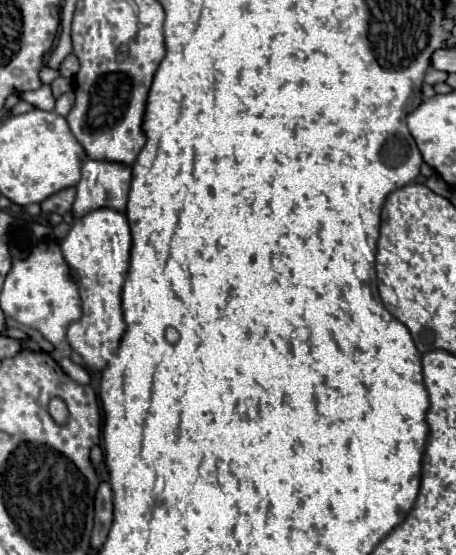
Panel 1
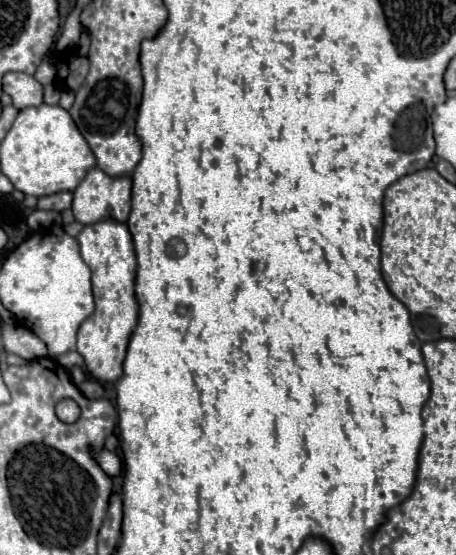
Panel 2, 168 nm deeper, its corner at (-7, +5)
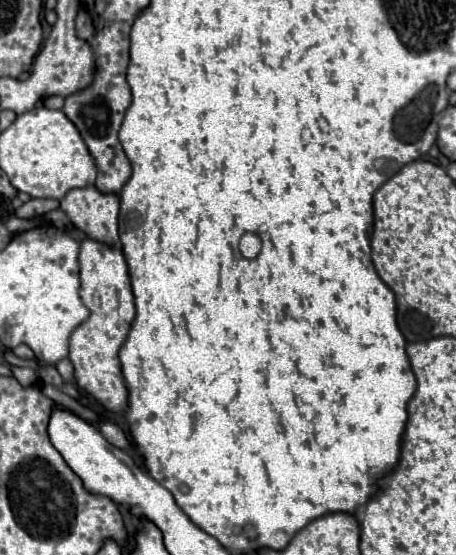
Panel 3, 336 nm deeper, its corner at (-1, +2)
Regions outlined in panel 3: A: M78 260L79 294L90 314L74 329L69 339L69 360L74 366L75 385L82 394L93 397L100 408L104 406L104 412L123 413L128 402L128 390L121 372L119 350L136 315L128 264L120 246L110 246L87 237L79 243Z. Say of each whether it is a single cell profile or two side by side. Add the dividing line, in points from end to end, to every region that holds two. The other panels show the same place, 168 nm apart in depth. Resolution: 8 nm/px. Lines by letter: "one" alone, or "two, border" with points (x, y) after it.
A: one

